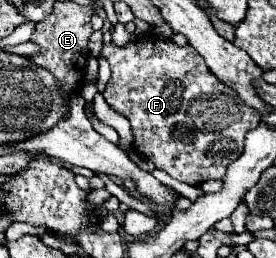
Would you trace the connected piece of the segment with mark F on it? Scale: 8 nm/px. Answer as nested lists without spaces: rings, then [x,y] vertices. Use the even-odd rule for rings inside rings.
[[[144,37],[130,41],[124,47],[110,43],[102,49],[102,55],[108,59],[112,69],[112,77],[104,89],[104,99],[116,113],[130,121],[134,149],[150,159],[156,169],[162,169],[170,177],[188,185],[198,185],[208,179],[224,179],[228,165],[240,157],[240,151],[244,151],[244,135],[260,123],[256,111],[246,103],[240,103],[238,95],[220,83],[206,65],[202,65],[200,55],[196,55],[190,45],[180,47],[172,39]]]

